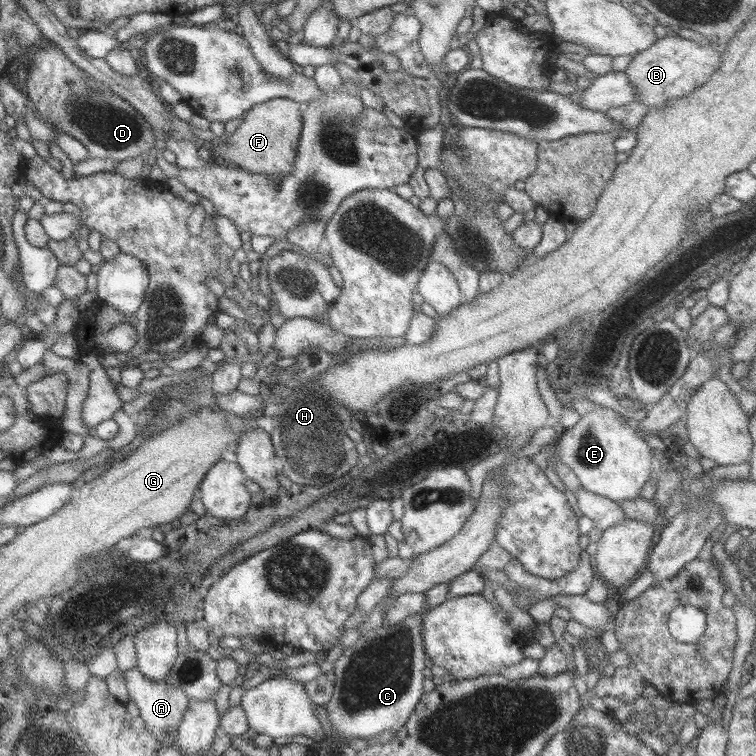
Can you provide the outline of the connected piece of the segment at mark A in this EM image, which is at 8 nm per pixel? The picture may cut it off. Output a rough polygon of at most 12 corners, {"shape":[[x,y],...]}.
{"shape":[[123,673],[128,700],[165,747],[189,703],[179,687]]}

